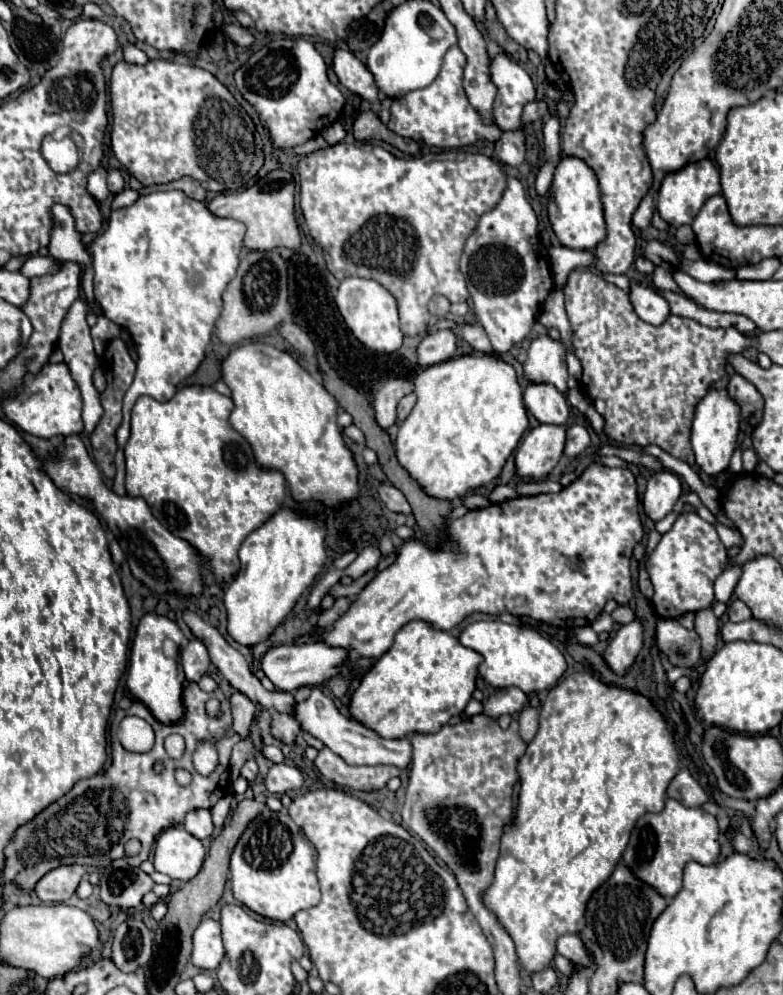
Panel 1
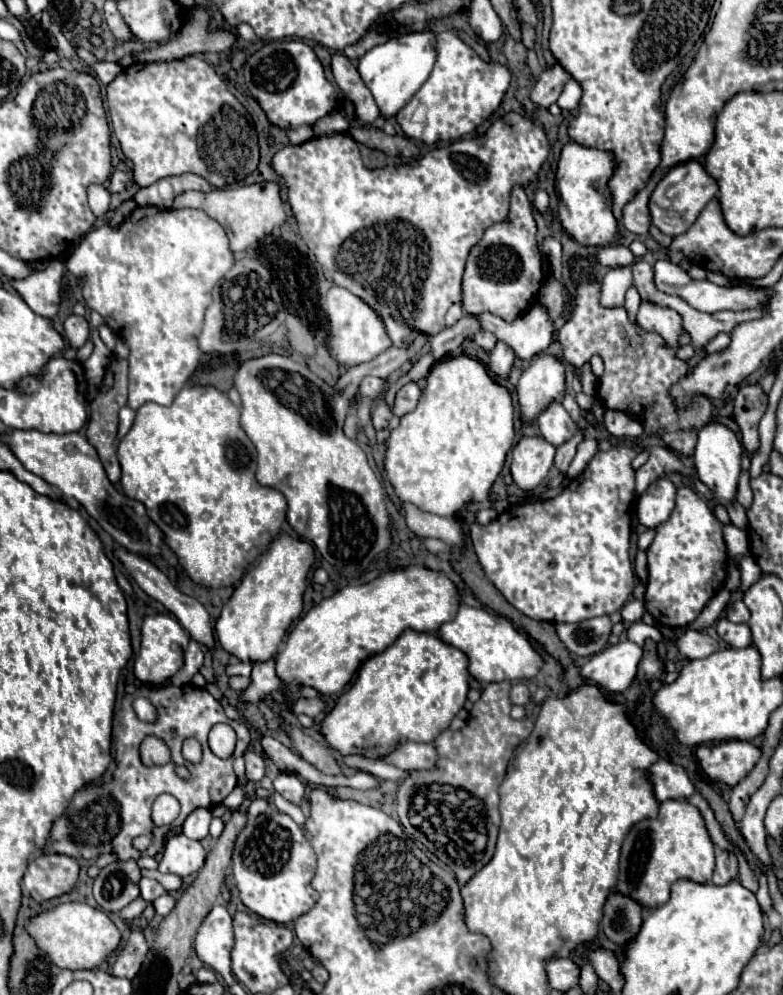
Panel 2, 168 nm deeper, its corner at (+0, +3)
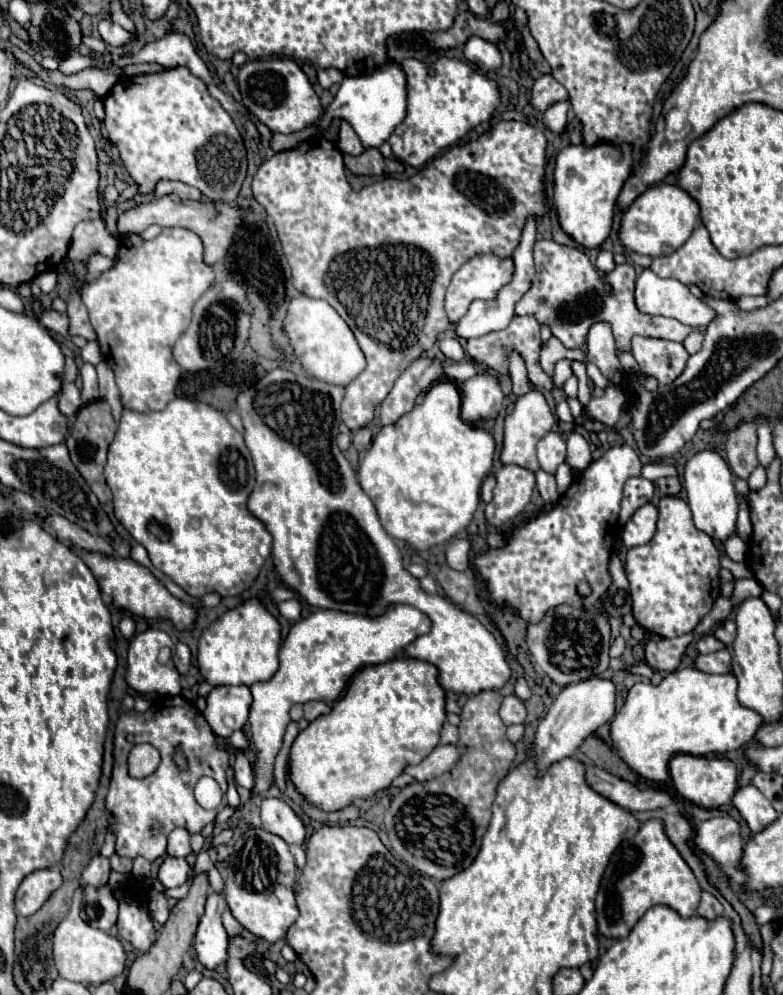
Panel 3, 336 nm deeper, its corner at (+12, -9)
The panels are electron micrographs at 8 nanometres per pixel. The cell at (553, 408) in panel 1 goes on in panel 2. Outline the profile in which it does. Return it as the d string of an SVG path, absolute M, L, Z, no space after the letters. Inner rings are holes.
M551 403L549 409L539 415L537 423L545 441L549 441L555 447L567 443L577 433L577 425L573 423L573 419L561 403Z

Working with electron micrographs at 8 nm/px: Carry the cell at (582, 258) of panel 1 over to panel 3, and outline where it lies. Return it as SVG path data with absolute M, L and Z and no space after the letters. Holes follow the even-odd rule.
M601 251L599 253L599 257L597 257L597 269L601 271L601 273L609 273L609 271L613 271L613 267L615 267L615 261L613 261L613 253L611 251Z

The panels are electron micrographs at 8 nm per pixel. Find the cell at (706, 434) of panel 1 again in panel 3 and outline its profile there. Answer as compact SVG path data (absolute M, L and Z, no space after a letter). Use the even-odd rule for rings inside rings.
M699 451L687 459L683 469L683 485L687 491L687 503L693 511L695 527L719 543L725 543L729 535L735 533L737 521L737 497L733 487L733 473L717 451Z

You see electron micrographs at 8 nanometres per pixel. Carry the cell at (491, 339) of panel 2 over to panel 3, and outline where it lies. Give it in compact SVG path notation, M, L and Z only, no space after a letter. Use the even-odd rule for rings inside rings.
M515 317L503 331L489 333L489 335L483 335L483 337L477 337L477 339L469 339L465 351L469 353L469 357L473 361L483 363L483 365L495 369L497 373L507 373L507 353L509 351L519 351L525 357L527 371L529 371L529 381L535 387L551 391L551 379L543 373L543 369L539 365L539 351L541 351L541 333L539 333L539 329L541 329L541 323L537 323L537 319L533 319L533 317Z

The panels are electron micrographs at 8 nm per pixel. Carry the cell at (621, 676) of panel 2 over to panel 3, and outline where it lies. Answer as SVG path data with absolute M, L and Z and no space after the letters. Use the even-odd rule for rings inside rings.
M589 677L563 687L563 691L551 703L549 713L545 715L545 719L539 723L535 731L533 747L537 749L535 761L539 767L539 773L543 773L551 763L575 755L575 751L579 749L581 741L587 735L595 733L603 723L611 721L615 715L615 699L617 699L615 683L607 677Z

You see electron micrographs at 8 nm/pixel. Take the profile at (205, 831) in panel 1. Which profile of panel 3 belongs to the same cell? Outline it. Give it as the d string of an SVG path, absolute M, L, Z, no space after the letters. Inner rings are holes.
M177 827L169 835L167 855L171 857L187 857L191 853L191 833L185 827Z

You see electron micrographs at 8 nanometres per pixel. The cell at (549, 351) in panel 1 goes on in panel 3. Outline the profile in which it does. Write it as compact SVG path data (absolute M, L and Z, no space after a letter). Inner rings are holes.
M529 389L525 395L517 397L513 413L505 417L505 441L503 441L501 463L511 463L511 465L519 465L519 467L537 471L539 463L537 463L537 455L535 455L535 445L547 431L553 429L553 425L555 425L555 417L539 389Z

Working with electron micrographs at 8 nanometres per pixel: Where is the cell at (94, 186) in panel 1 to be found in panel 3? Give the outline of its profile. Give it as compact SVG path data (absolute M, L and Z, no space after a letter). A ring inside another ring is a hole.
M83 221L75 227L67 257L73 261L87 261L91 253L99 251L113 259L117 253L117 245L117 237L111 237L105 227L95 227L91 221Z

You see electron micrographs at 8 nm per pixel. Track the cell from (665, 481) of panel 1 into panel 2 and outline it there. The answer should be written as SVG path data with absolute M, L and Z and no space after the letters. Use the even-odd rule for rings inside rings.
M657 479L647 487L637 503L637 519L643 527L653 529L669 519L675 507L675 485L669 479Z

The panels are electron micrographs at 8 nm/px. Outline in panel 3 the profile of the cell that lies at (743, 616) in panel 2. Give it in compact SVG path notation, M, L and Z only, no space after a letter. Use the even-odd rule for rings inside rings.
M725 619L725 621L721 621L717 627L715 627L715 631L713 631L713 635L719 639L719 641L723 641L727 647L733 643L733 639L735 639L735 631L737 631L737 627L735 627L735 621L731 621L731 619Z

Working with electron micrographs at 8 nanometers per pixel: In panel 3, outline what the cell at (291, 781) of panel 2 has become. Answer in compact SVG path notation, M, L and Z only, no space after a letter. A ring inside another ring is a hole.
M265 797L261 801L261 821L263 829L279 835L287 843L305 841L305 825L297 813L279 797Z

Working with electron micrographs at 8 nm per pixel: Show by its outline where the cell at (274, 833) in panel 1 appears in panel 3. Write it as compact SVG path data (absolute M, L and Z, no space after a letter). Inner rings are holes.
M249 827L237 841L235 841L235 853L227 859L227 867L225 867L224 876L224 895L227 906L231 909L233 917L255 937L261 937L265 941L277 941L283 939L287 929L295 923L299 911L297 911L297 903L295 903L295 887L297 883L297 865L295 865L295 857L291 855L287 843L273 835L267 833L265 829L253 829Z

